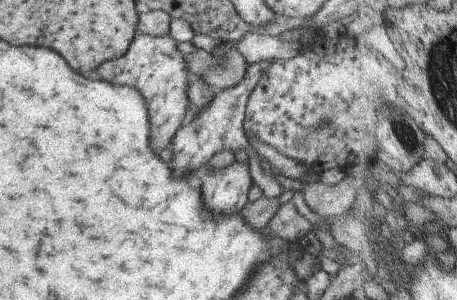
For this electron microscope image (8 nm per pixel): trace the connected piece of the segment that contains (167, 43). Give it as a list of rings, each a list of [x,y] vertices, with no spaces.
[[[136,34],[130,41],[126,52],[112,62],[104,62],[98,66],[98,78],[110,84],[132,87],[139,91],[144,99],[149,115],[150,148],[154,152],[166,148],[173,136],[186,121],[187,84],[189,81],[182,54],[174,47],[176,42],[169,36],[151,37]]]

